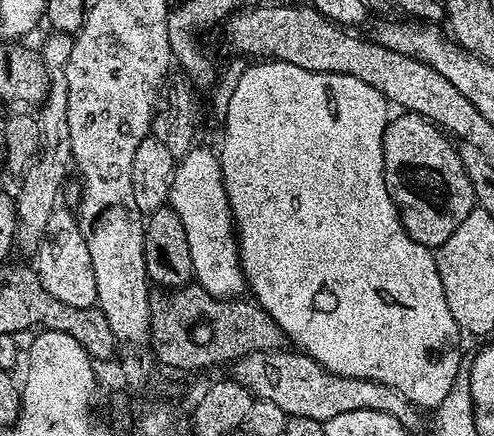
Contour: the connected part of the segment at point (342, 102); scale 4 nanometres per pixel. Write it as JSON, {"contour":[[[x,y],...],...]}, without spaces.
{"contour":[[[267,60],[265,63],[254,63],[244,71],[244,75],[237,84],[237,90],[233,92],[232,99],[229,100],[228,113],[224,118],[226,126],[222,129],[222,149],[220,148],[220,160],[222,162],[222,178],[226,184],[226,194],[228,195],[228,203],[230,204],[230,213],[234,216],[234,228],[238,235],[238,254],[242,260],[242,270],[246,276],[246,283],[249,292],[252,294],[256,304],[268,311],[268,315],[272,315],[272,319],[276,319],[276,323],[284,332],[291,342],[294,341],[299,350],[308,354],[313,361],[319,361],[328,371],[332,371],[336,375],[348,375],[356,379],[372,379],[376,383],[388,383],[388,387],[396,387],[396,391],[400,391],[404,395],[404,399],[408,399],[419,410],[433,411],[437,409],[440,403],[444,403],[444,395],[448,395],[452,383],[456,383],[456,379],[460,375],[458,369],[462,365],[462,349],[458,346],[458,337],[460,337],[459,327],[448,311],[447,300],[444,295],[444,286],[440,281],[440,272],[437,271],[434,262],[434,253],[427,249],[425,245],[416,243],[416,239],[412,239],[408,235],[408,231],[402,225],[402,220],[398,214],[398,209],[394,205],[394,201],[390,198],[390,191],[386,188],[386,175],[382,172],[384,167],[384,155],[382,154],[382,140],[384,139],[384,131],[386,130],[386,122],[388,120],[388,102],[384,95],[380,95],[380,91],[376,91],[376,87],[368,87],[368,83],[364,83],[360,79],[356,79],[352,75],[336,75],[335,73],[317,73],[316,71],[304,71],[300,67],[296,67],[292,63],[284,63],[283,61]]]}

